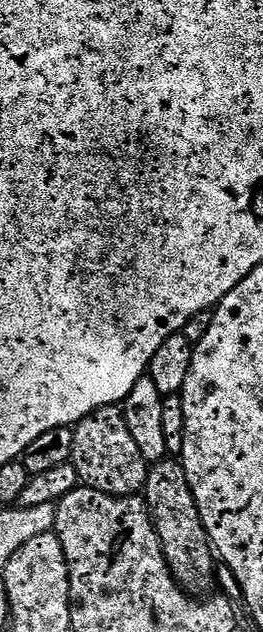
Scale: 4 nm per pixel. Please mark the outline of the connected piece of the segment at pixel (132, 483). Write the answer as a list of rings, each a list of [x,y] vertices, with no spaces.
[[[104,408],[77,423],[73,430],[72,466],[79,474],[79,480],[92,490],[116,498],[129,498],[143,489],[150,467],[139,449],[133,430],[117,413],[115,408]]]

